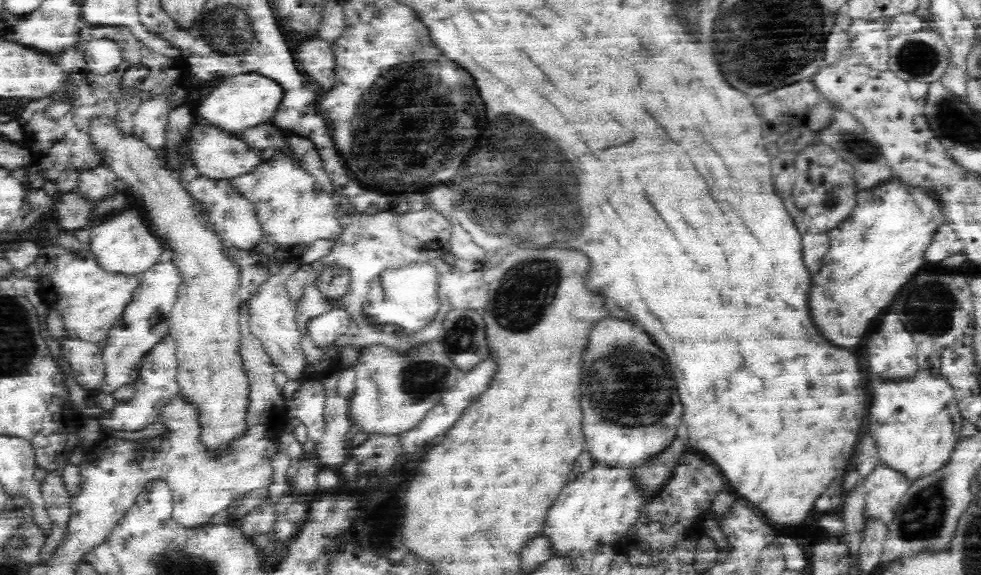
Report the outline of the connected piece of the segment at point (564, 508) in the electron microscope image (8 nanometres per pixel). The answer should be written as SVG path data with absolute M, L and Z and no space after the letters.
M594 465L588 472L578 476L578 480L570 482L560 491L542 526L542 536L548 538L554 557L592 559L602 545L613 546L628 534L628 530L636 524L640 507L643 505L641 494L634 488L630 470Z

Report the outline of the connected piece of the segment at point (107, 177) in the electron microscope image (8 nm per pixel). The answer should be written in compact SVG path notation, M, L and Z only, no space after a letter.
M103 164L90 168L90 170L83 170L79 174L75 192L94 204L96 201L104 200L117 192L112 185L116 178L117 176L112 172L112 169Z

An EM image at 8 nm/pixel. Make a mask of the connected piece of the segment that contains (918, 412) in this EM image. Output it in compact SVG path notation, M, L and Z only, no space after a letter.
M920 368L908 380L882 380L880 376L872 376L870 394L872 404L868 410L868 428L870 428L868 434L876 442L880 462L906 474L910 482L928 476L948 462L954 445L963 438L961 433L963 416L957 405L952 385L945 378Z

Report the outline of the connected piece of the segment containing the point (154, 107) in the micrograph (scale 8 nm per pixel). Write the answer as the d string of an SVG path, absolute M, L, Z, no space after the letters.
M164 96L144 102L133 115L133 134L148 142L157 151L163 151L167 142L166 127L170 106Z

